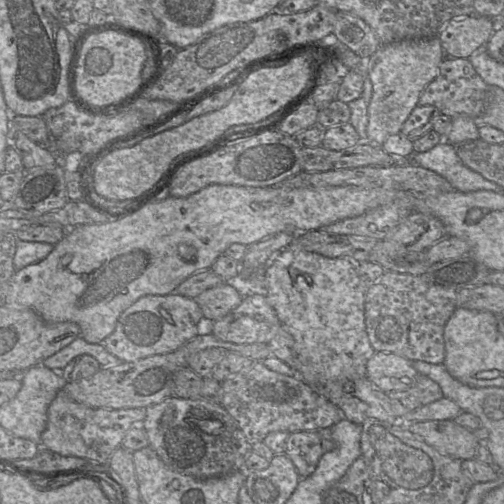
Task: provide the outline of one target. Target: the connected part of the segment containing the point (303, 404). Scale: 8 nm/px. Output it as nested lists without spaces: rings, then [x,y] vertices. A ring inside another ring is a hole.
[[[261,361],[221,382],[220,404],[237,422],[247,441],[263,441],[271,432],[289,434],[302,431],[328,430],[343,415],[340,409],[317,394],[298,375],[286,376],[268,369]]]

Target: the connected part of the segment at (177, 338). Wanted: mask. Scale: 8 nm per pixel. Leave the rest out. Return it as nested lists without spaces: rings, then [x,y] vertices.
[[[176,292],[142,296],[120,314],[114,331],[102,343],[109,353],[123,362],[167,354],[198,335],[198,323],[202,317],[202,310],[195,299]]]

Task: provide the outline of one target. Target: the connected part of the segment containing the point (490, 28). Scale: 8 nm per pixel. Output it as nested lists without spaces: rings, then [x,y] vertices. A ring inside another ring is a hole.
[[[471,14],[449,20],[439,34],[447,57],[468,58],[480,46],[486,46],[495,32],[495,24],[486,16]]]

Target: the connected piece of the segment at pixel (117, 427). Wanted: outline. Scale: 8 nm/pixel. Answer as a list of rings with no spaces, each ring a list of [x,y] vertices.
[[[60,390],[48,407],[41,446],[61,456],[84,458],[88,460],[86,463],[107,464],[112,453],[121,446],[126,432],[134,425],[142,425],[145,417],[145,408],[92,408],[74,401]]]

